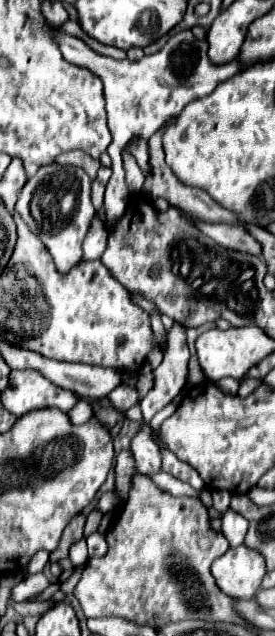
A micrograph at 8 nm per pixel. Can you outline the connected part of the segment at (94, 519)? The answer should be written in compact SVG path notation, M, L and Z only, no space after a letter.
M93 510L88 519L86 519L86 527L84 527L84 537L90 537L92 533L98 531L98 525L100 525L100 519L102 519L102 513L97 510Z

